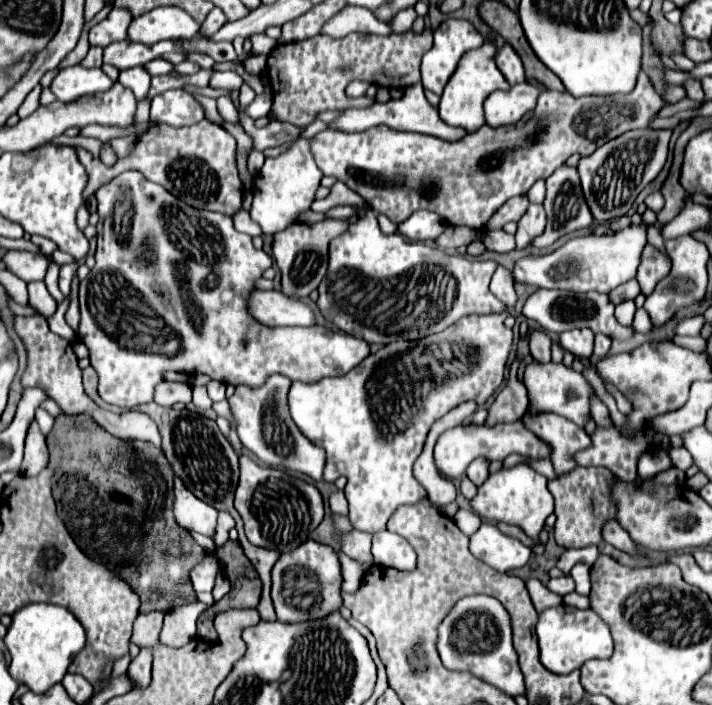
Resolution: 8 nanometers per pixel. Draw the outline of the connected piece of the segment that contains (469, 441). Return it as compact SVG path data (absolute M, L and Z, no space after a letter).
M521 420L513 424L497 424L495 428L469 424L469 426L455 426L439 436L435 446L435 464L443 476L461 478L469 462L473 462L477 456L487 456L489 460L505 460L513 453L529 458L549 458L551 448L547 448L543 440L539 440L531 430L527 430L527 426Z

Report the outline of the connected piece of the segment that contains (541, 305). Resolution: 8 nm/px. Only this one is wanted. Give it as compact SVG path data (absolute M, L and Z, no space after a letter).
M543 288L543 290L533 292L527 298L527 302L523 306L523 316L539 322L543 326L543 330L547 330L547 332L561 334L561 332L573 330L573 328L591 328L593 332L601 332L611 338L629 340L633 334L633 328L621 326L613 316L613 308L615 306L609 302L607 294L599 294L599 292L575 294L575 292L567 292L567 290L545 290Z

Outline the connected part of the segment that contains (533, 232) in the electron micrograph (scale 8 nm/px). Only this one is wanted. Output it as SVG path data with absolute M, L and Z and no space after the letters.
M531 204L527 208L527 212L523 214L523 218L519 220L519 228L517 228L517 234L515 234L517 250L531 246L533 238L541 236L543 230L545 230L545 210L543 210L541 204Z

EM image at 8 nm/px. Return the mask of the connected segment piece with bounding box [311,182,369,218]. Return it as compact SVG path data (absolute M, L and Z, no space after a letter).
M335 182L333 188L331 188L331 192L329 192L329 196L323 198L323 200L315 200L311 204L311 210L315 210L315 212L327 212L327 210L331 210L335 206L351 206L351 208L355 208L355 212L357 212L359 218L363 218L367 214L367 210L369 210L367 202L357 192L349 190L343 182Z

